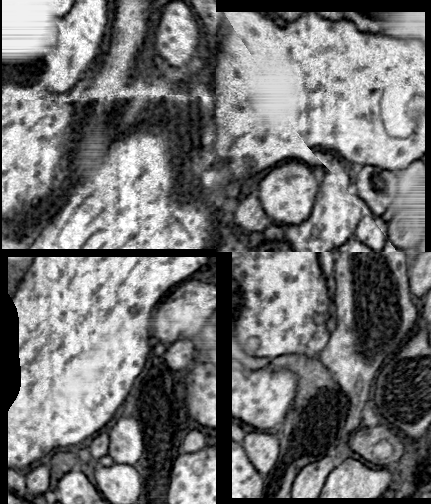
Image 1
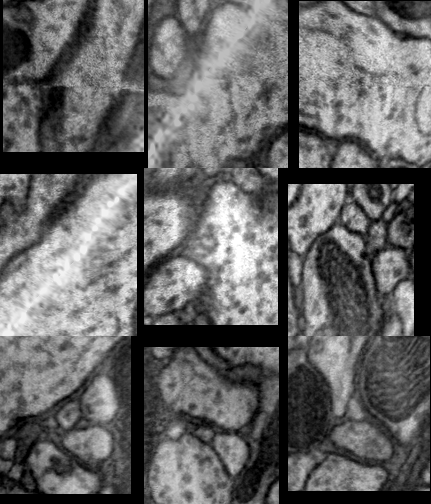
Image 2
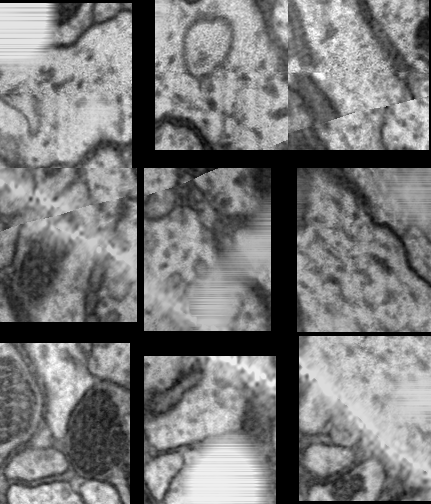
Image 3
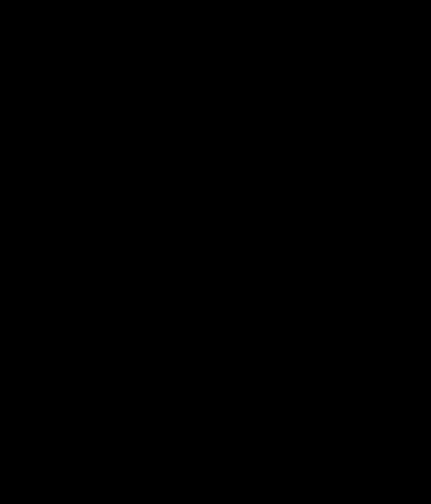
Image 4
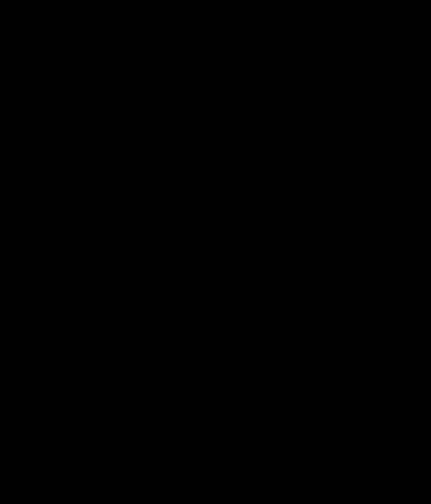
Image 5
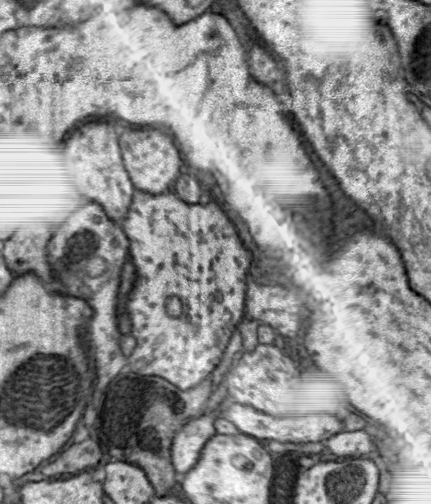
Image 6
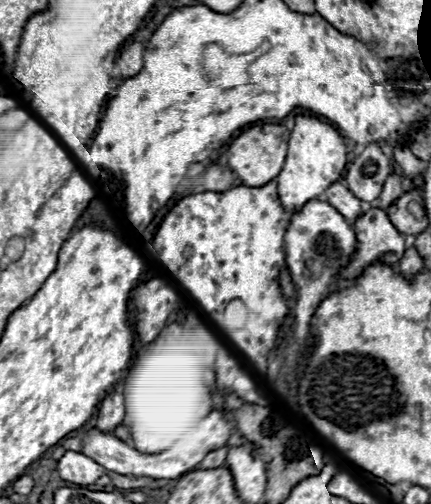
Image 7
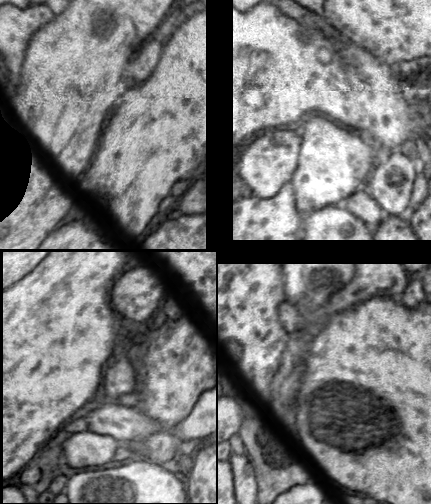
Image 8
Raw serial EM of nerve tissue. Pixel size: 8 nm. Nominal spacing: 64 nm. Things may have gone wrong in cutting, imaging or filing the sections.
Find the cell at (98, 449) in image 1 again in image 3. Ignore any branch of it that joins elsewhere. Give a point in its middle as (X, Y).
(344, 431)

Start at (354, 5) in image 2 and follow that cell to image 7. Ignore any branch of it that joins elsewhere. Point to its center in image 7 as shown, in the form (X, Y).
(306, 6)

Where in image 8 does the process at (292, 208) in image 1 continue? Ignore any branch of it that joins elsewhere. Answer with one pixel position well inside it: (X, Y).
(267, 162)

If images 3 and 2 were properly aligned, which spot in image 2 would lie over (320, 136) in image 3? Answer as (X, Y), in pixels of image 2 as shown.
(99, 145)

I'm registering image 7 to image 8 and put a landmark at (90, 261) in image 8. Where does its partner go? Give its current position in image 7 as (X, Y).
(100, 271)

